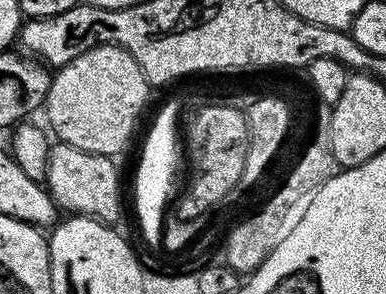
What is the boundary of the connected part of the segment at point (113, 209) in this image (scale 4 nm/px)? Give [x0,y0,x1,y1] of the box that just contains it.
[44,143,122,226]

